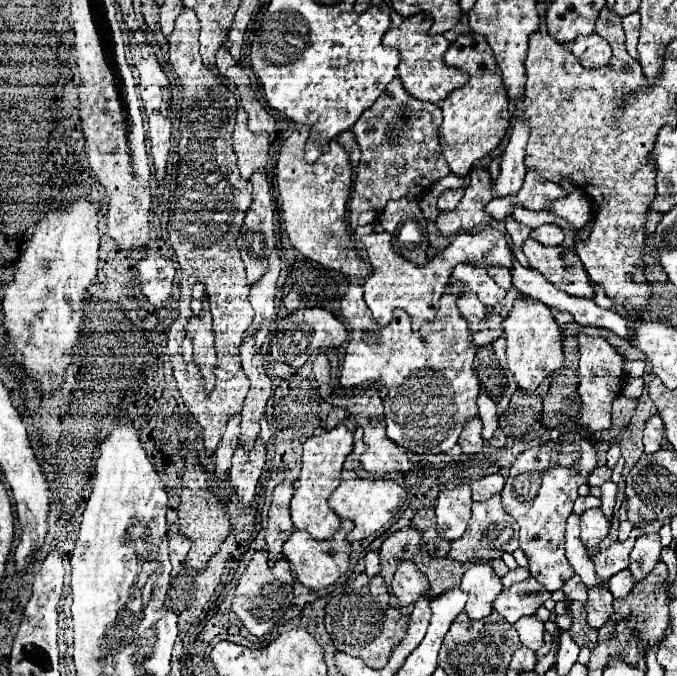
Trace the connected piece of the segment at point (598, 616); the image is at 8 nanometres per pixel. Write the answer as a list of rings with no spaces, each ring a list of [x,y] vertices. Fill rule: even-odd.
[[[604,584],[588,590],[588,602],[584,604],[584,608],[586,608],[586,614],[588,614],[586,622],[592,628],[600,628],[602,624],[606,624],[606,620],[612,614],[612,600],[614,598]]]

